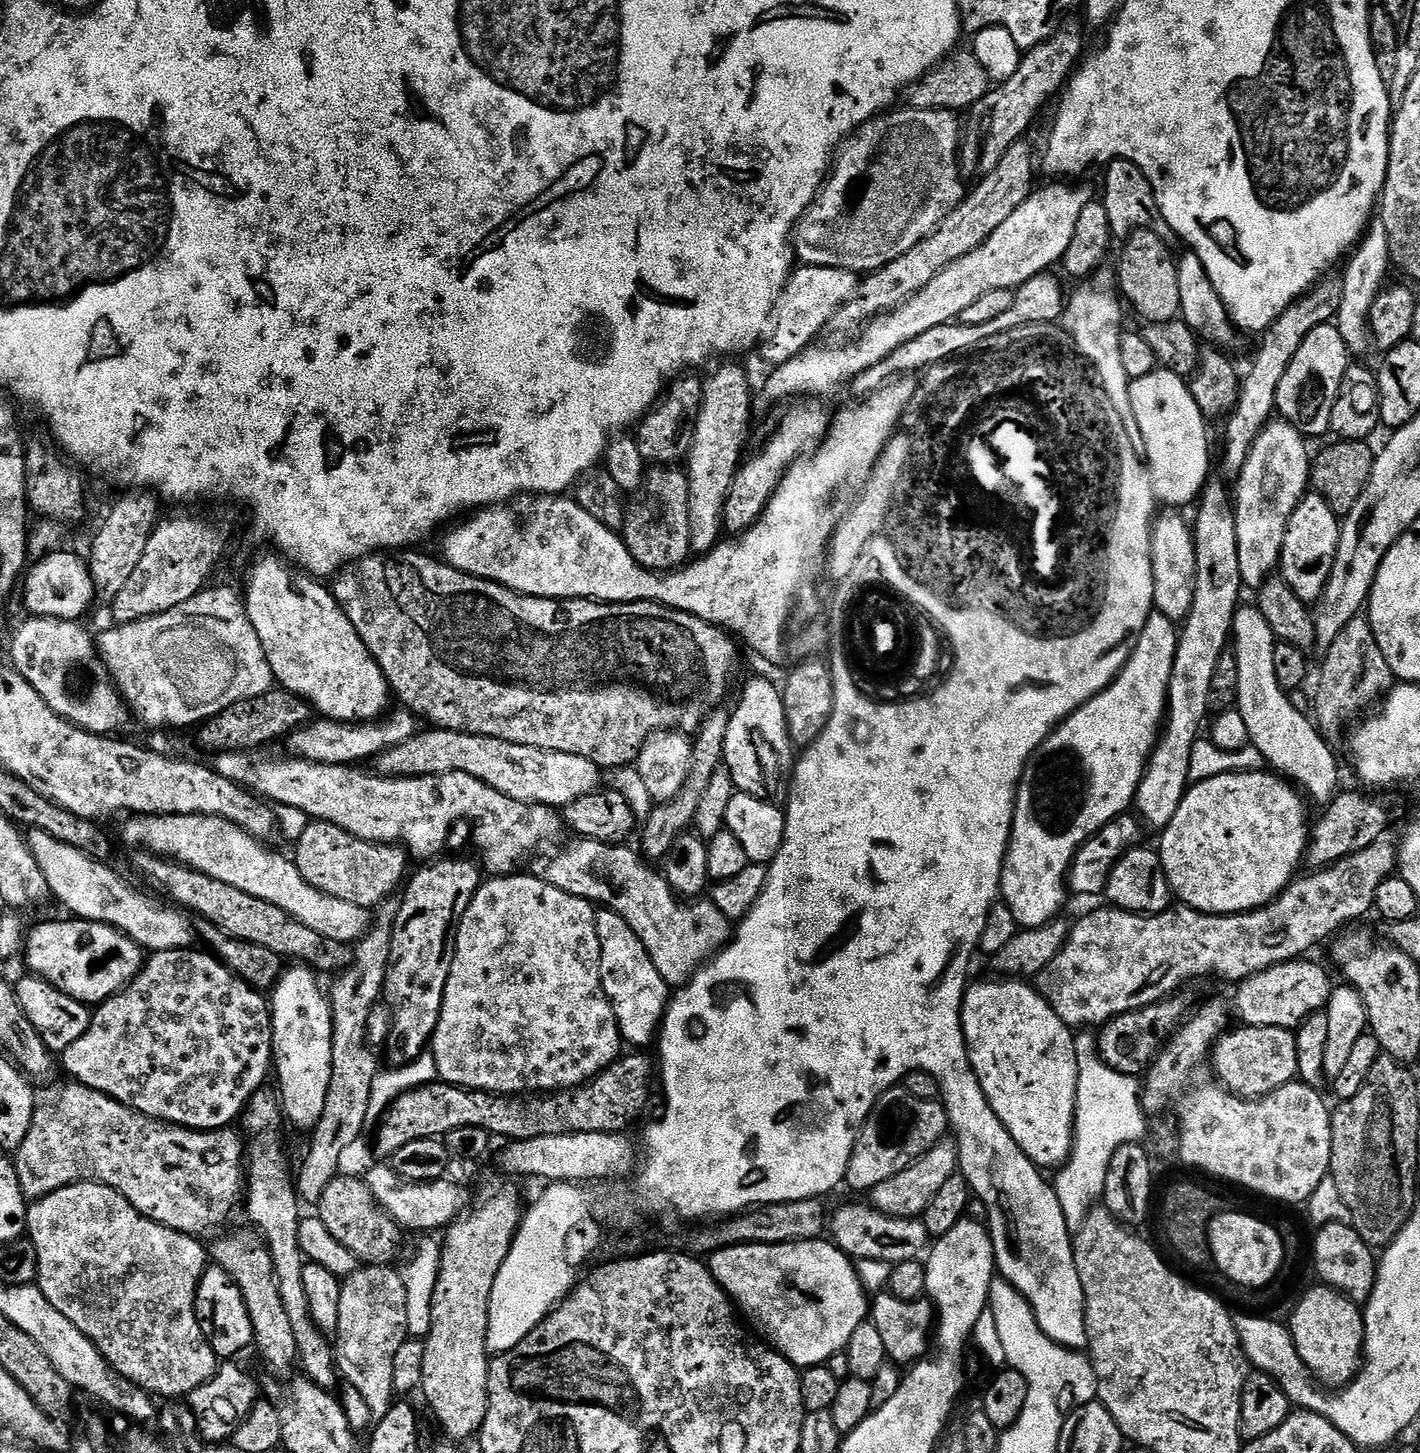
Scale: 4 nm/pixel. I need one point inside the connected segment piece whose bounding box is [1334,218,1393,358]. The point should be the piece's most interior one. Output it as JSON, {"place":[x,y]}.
{"place":[1363,281]}

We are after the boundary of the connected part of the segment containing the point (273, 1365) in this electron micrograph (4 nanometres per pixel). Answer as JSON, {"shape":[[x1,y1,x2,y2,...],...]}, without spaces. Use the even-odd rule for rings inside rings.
{"shape":[[232,1232,221,1240,210,1244,210,1256,215,1267,226,1270,230,1278,238,1286,242,1298,246,1302,248,1317,252,1323,252,1338,255,1347,260,1347,260,1356,268,1363,268,1368,278,1375,284,1376,298,1364,298,1349,294,1330,290,1326,290,1316,282,1306,281,1295,278,1294,276,1275,272,1272,272,1259,268,1247,259,1235,251,1236,248,1232]]}

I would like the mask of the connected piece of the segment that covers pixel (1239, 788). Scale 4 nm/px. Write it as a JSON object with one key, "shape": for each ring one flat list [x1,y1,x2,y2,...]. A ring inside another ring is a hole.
{"shape":[[1271,770,1228,772,1193,783,1185,792,1174,818,1163,828,1161,836,1164,837,1161,838,1160,845,1158,845,1160,861,1164,867,1168,884,1172,888,1173,897,1181,905,1199,912,1209,912,1212,916,1232,916,1235,912,1253,912,1256,908,1263,908,1265,904,1271,904,1292,883,1297,875,1296,867,1302,864,1306,856,1310,819,1308,820,1308,812,1304,809,1304,804,1306,805,1305,797,1283,776]]}

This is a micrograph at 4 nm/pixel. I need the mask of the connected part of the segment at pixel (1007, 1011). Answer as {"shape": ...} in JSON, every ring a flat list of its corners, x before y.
{"shape":[[1020,978,992,979,996,980,988,980,985,984,969,983,964,994,964,1008,960,1011,960,1021,964,1027,964,1041,968,1047,968,1060,972,1064,974,1074,990,1102,994,1114,998,1114,1002,1126,1006,1126,1006,1130,1010,1130,1010,1138,1014,1138,1014,1142,1018,1142,1018,1146,1026,1154,1026,1158,1034,1161,1037,1168,1041,1170,1059,1169,1067,1163,1072,1153,1072,1143,1075,1138,1076,1095,1078,1094,1078,1058,1075,1056,1076,1036,1073,1029,1069,1028,1066,1022,1062,1022,1062,1018,1058,1018,1058,1014,1054,1014,1054,1010,1046,1002,1046,998,1042,998,1042,994,1031,983]]}

